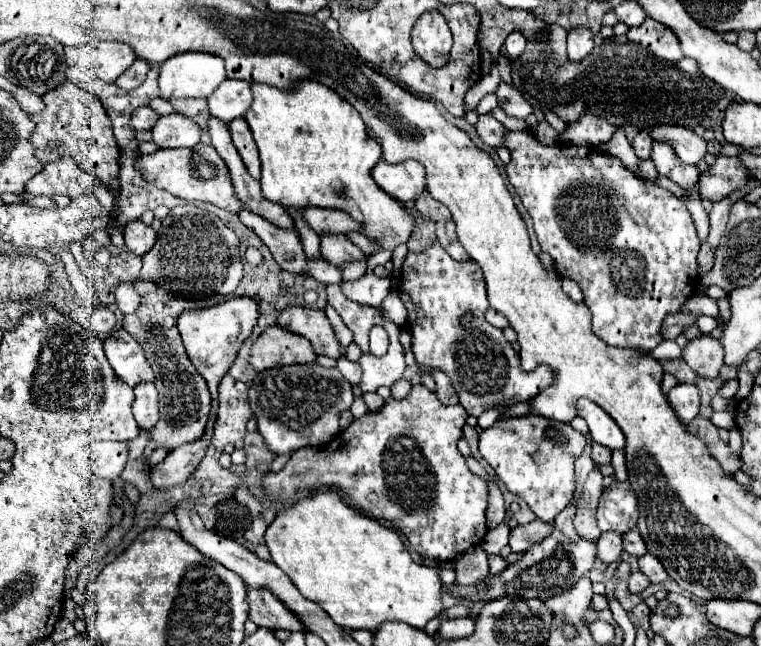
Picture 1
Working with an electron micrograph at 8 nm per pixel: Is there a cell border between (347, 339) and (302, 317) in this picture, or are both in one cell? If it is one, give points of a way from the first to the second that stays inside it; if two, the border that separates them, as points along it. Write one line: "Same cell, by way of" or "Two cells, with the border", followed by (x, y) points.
Two cells, with the border (324, 309), (333, 327), (333, 333), (341, 345), (342, 354)

